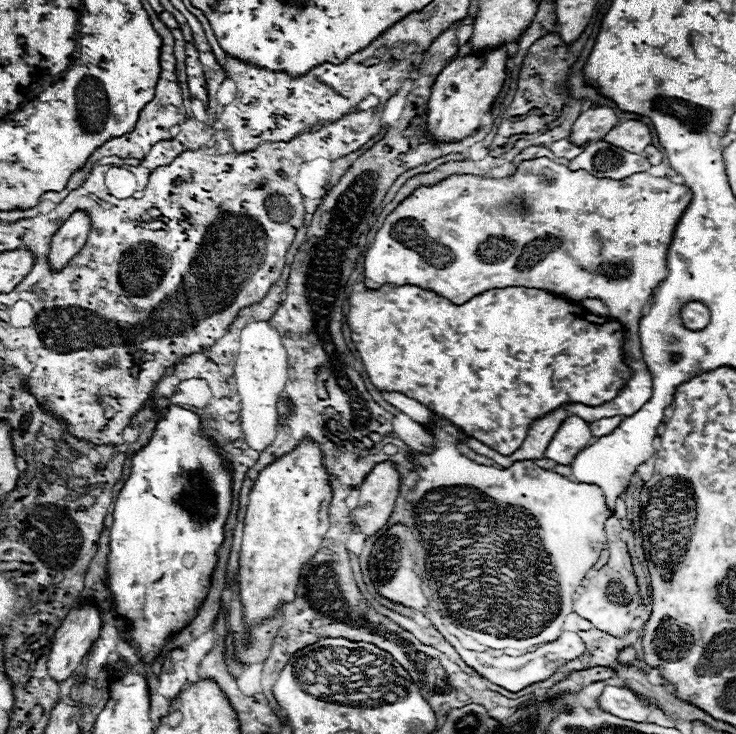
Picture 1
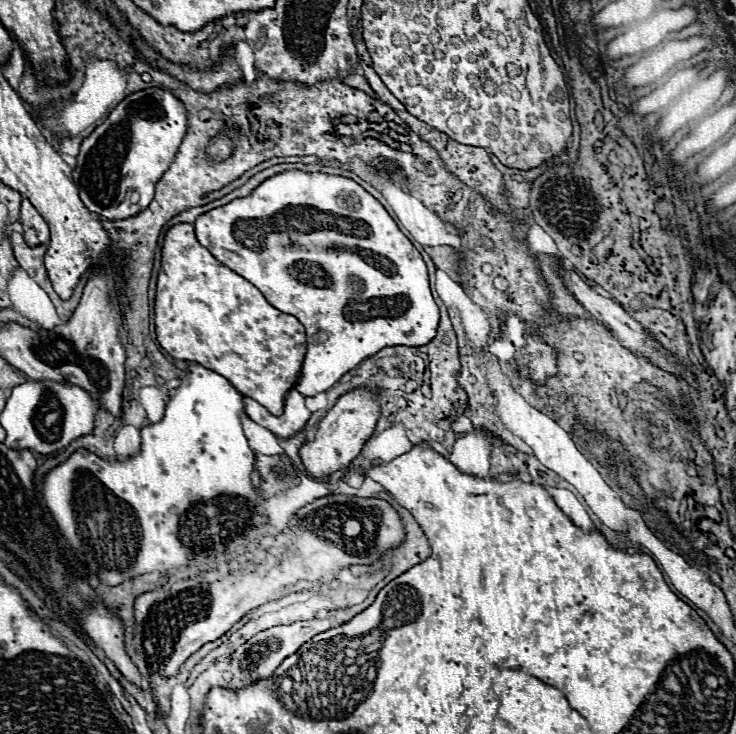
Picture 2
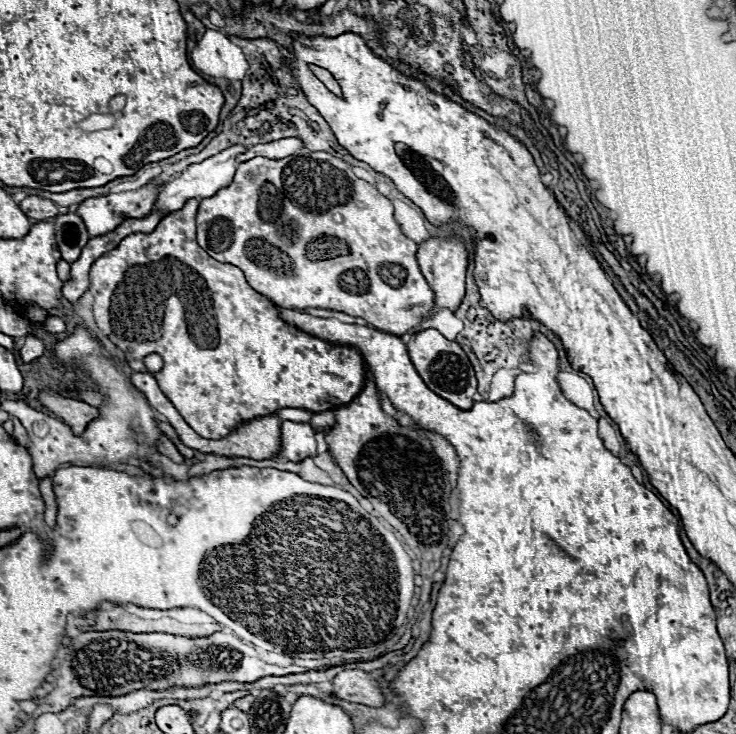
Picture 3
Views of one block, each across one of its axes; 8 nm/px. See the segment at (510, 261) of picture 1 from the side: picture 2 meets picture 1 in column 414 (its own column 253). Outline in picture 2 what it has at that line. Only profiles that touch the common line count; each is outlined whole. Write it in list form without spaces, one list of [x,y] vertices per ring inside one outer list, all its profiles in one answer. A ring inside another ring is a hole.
[[[286,170],[280,174],[274,174],[270,178],[266,178],[258,188],[254,188],[248,196],[244,198],[234,198],[232,202],[228,202],[226,206],[214,208],[206,214],[202,214],[196,224],[196,238],[198,242],[222,264],[226,264],[226,268],[238,272],[242,278],[246,278],[250,284],[254,284],[262,296],[266,296],[266,300],[278,308],[280,312],[292,314],[296,316],[304,326],[306,326],[306,342],[308,342],[308,354],[304,358],[298,382],[296,382],[296,390],[304,396],[316,396],[318,392],[326,392],[328,388],[332,388],[346,372],[350,372],[352,368],[356,368],[364,358],[372,356],[374,352],[390,346],[390,344],[428,344],[434,336],[436,336],[436,328],[438,328],[438,306],[432,298],[430,286],[428,286],[428,272],[426,272],[426,264],[420,256],[420,252],[412,246],[412,242],[400,232],[400,228],[396,226],[396,222],[390,218],[390,214],[384,210],[384,206],[370,196],[360,184],[356,184],[350,178],[344,176],[332,176],[332,174],[324,174],[324,172],[304,172],[304,170]]]

